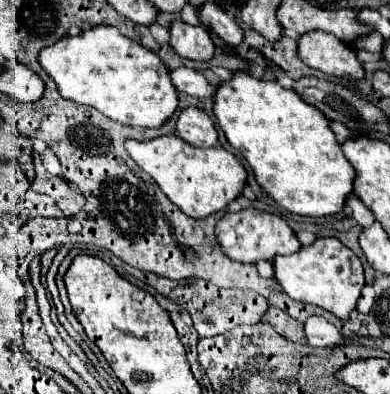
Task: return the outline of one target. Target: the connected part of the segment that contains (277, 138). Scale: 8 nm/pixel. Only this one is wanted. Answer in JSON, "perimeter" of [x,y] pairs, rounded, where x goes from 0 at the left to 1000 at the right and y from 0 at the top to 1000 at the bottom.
{"perimeter":[[[605,178],[590,203],[554,223],[549,294],[590,371],[605,376],[641,416],[667,477],[728,533],[769,548],[841,548],[862,543],[882,523],[887,497],[903,487],[908,426],[882,401],[872,365],[846,330],[841,299],[831,299],[831,289],[805,269],[790,269],[754,228],[733,228],[713,208],[677,208],[636,183]]]}

